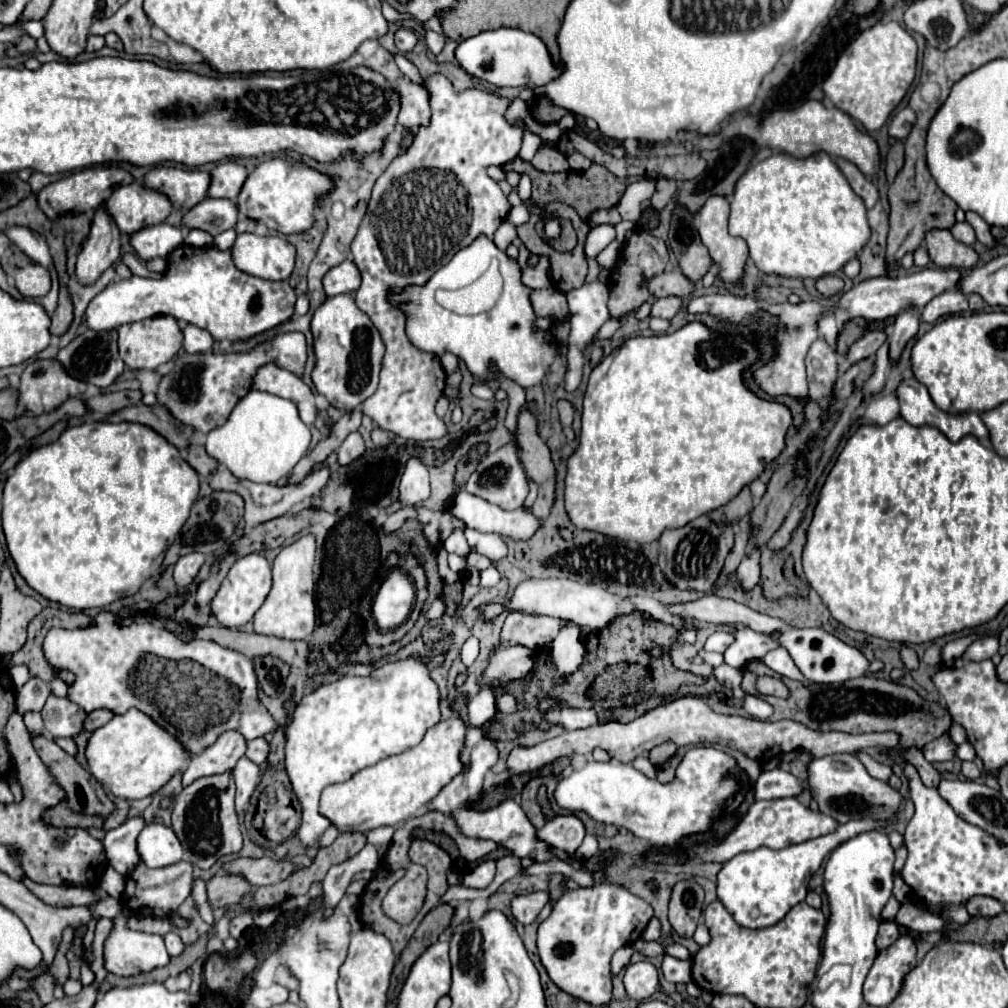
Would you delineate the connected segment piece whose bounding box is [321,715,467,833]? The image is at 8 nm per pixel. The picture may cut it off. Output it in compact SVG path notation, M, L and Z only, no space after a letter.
M459 715L433 725L421 743L365 767L345 783L331 785L321 795L321 811L333 825L345 831L371 831L383 825L399 825L415 817L455 775L463 771L461 751L465 747L465 723Z

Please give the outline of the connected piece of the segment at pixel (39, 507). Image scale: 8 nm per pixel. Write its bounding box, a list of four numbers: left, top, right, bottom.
[3,423,199,609]

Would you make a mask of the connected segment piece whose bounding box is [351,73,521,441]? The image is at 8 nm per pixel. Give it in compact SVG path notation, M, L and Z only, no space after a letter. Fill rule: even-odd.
M439 73L431 75L425 81L425 85L431 93L431 111L433 111L431 125L421 127L413 139L413 145L405 153L395 157L387 167L387 171L377 179L365 219L351 243L353 263L361 273L361 285L353 293L353 299L357 307L369 315L369 319L373 321L385 343L379 387L369 399L363 401L361 411L369 415L379 429L391 431L403 439L413 439L413 441L441 439L447 433L443 419L435 415L435 403L445 389L445 371L435 355L411 347L403 331L405 327L403 315L387 303L387 289L389 287L399 289L405 287L407 283L425 283L439 267L449 263L459 249L473 243L477 235L485 233L489 239L493 239L495 229L507 217L511 205L503 195L501 187L497 185L497 181L487 177L487 165L505 165L511 159L515 159L521 149L521 129L505 121L504 113L510 103L507 98L475 88L455 93L453 83ZM429 169L449 171L453 175L425 175L425 171Z

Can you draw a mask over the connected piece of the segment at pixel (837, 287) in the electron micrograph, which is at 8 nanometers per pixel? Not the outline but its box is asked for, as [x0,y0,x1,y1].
[817,275,843,297]

